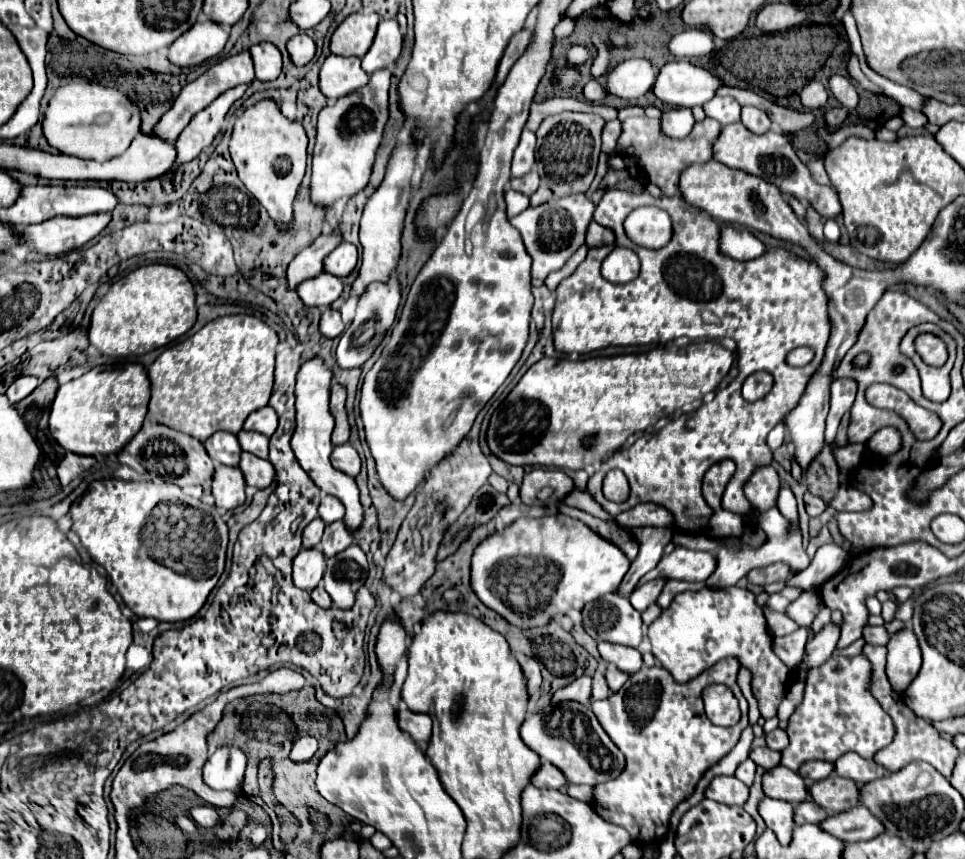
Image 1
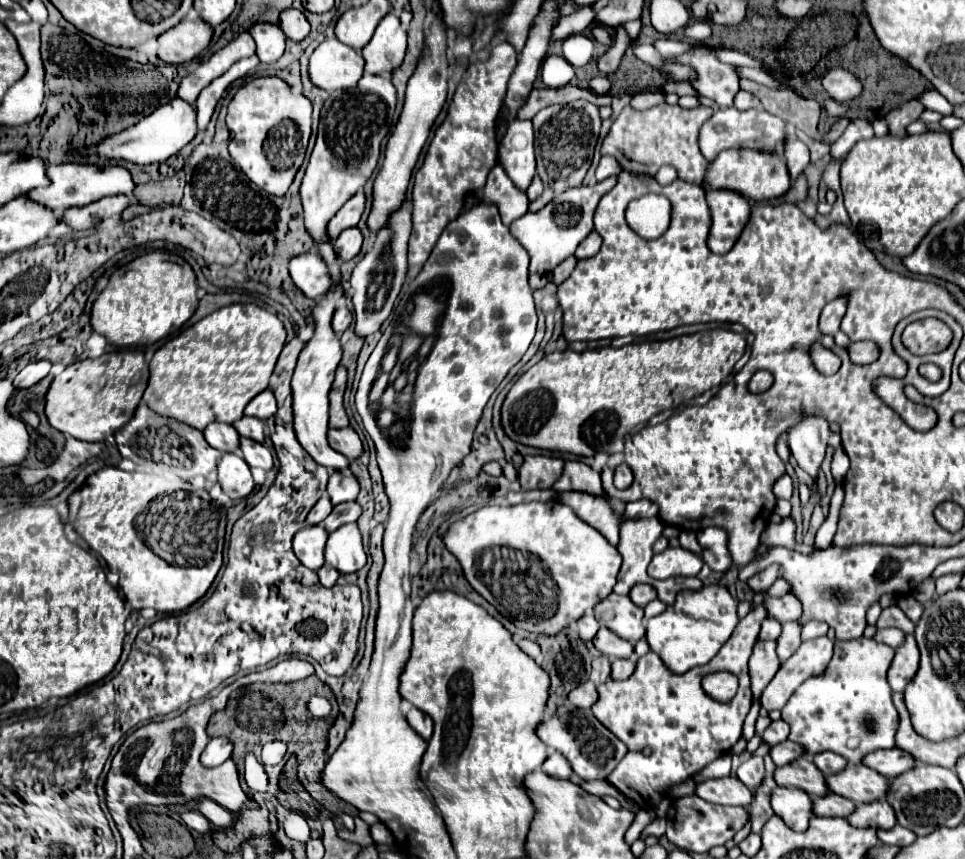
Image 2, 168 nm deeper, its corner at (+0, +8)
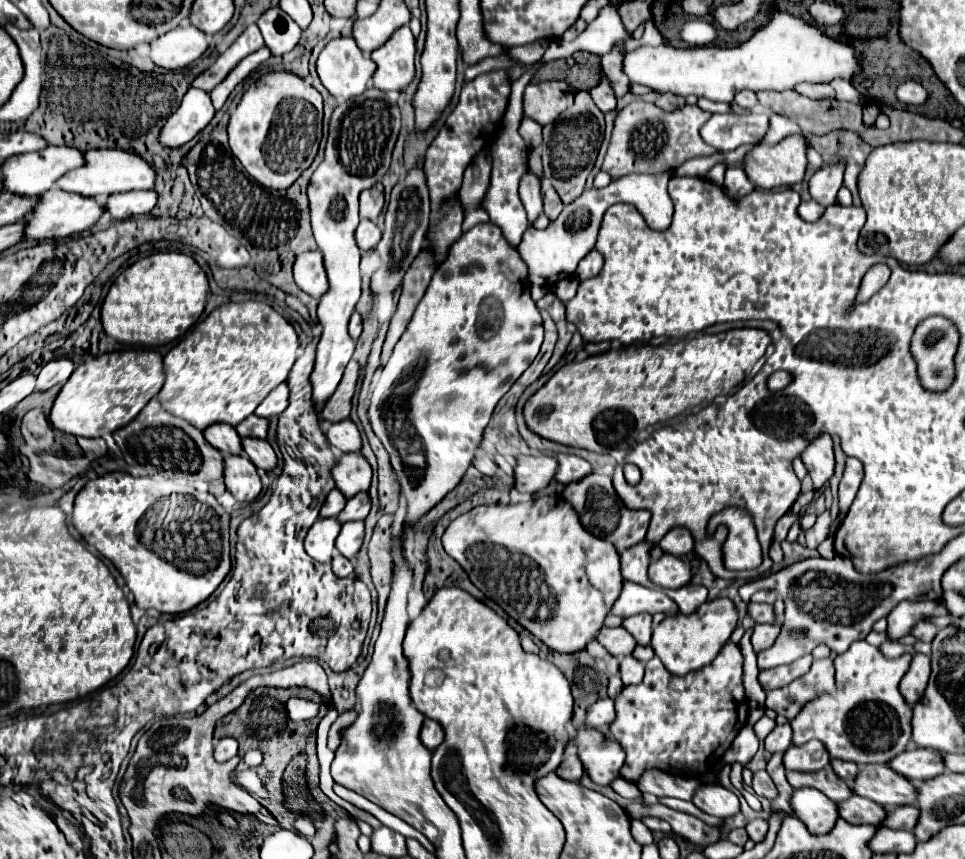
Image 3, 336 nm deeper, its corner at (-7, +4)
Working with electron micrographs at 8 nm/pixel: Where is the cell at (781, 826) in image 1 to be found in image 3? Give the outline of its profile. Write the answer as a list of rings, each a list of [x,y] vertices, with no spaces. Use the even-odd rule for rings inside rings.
[[[813,788],[795,790],[791,798],[791,808],[793,814],[807,824],[811,834],[827,834],[839,818],[837,804],[823,792]]]

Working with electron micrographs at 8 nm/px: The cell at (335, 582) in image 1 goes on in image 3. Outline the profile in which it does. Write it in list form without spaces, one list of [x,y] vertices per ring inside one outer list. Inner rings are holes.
[[[347,522],[341,526],[341,532],[337,536],[337,550],[347,556],[349,560],[355,558],[359,552],[365,536],[365,524],[363,522]]]

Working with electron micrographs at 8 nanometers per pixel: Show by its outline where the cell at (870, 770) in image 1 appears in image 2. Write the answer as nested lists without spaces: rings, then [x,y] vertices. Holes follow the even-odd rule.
[[[892,748],[892,750],[884,750],[884,752],[870,752],[868,756],[864,756],[862,760],[868,768],[880,772],[884,778],[894,778],[902,772],[906,772],[908,768],[914,766],[912,756],[908,756],[906,752]]]

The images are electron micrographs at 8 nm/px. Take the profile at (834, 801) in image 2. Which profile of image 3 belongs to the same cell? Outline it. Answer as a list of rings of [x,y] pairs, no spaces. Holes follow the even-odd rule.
[[[853,794],[849,800],[839,804],[839,814],[843,820],[851,824],[883,824],[887,810],[881,804],[875,804],[873,800],[867,800],[863,796]]]

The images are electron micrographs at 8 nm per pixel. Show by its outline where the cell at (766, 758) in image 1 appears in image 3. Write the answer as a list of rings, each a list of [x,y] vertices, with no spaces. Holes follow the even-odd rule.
[[[811,740],[803,746],[791,746],[785,756],[783,764],[787,770],[803,770],[803,772],[817,772],[825,766],[829,766],[831,758],[827,748],[819,740]]]

